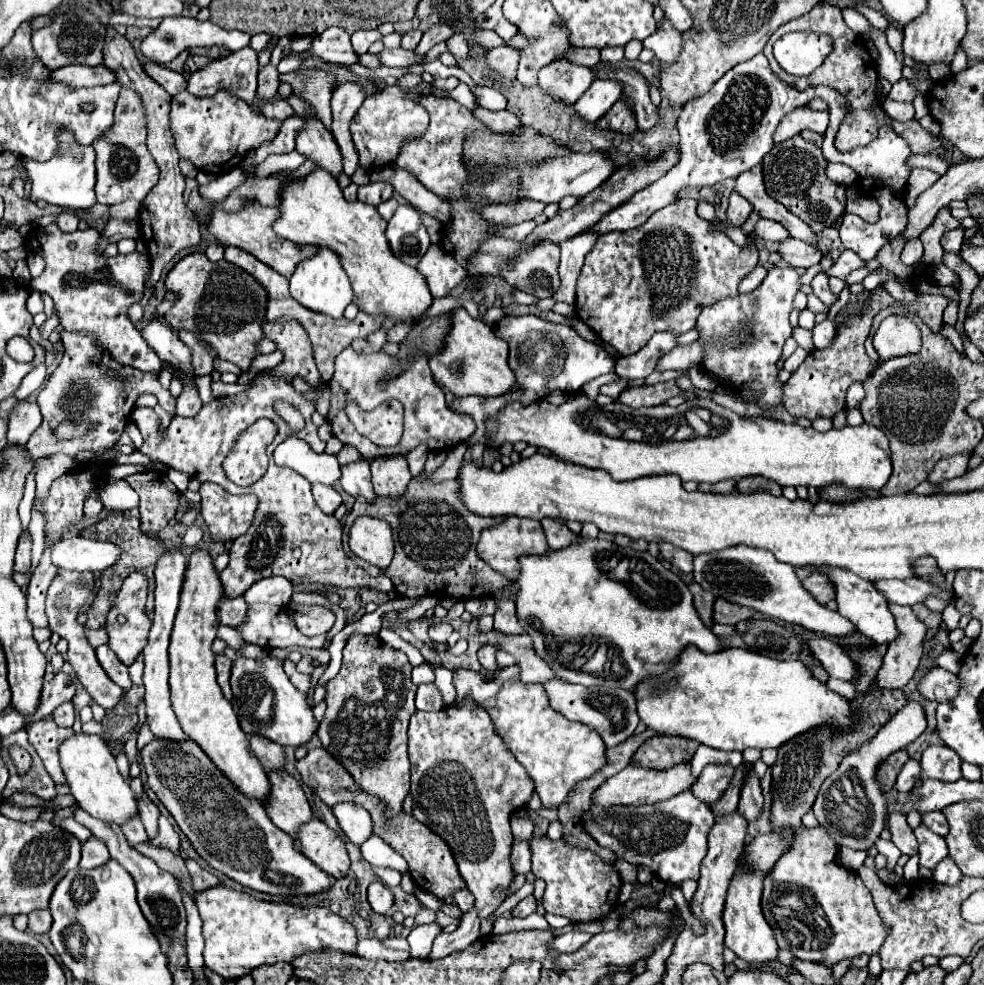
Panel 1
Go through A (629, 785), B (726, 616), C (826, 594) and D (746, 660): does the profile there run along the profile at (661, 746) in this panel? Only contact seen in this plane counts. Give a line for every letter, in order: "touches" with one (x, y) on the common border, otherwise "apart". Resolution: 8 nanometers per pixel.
A: touches (658, 769)
B: apart
C: apart
D: touches (679, 737)

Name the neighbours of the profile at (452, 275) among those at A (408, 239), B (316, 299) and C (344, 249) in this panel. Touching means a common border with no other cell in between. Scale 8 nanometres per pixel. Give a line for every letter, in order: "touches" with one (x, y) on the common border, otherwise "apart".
A: touches (424, 255)
B: apart
C: touches (425, 281)

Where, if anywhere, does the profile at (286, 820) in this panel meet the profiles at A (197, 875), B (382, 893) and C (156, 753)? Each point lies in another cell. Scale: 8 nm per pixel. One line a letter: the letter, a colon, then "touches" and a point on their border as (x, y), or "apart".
A: apart
B: apart
C: touches (274, 823)

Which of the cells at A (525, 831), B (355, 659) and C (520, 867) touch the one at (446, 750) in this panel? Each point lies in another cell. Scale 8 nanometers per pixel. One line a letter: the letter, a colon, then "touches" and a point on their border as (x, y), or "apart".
A: touches (510, 827)
B: touches (408, 752)
C: touches (510, 861)

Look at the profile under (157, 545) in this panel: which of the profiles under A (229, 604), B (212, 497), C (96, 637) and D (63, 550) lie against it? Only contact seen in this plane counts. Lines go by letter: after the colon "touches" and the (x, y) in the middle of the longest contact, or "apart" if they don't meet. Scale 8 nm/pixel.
A: apart
B: apart
C: touches (93, 628)
D: touches (107, 541)

